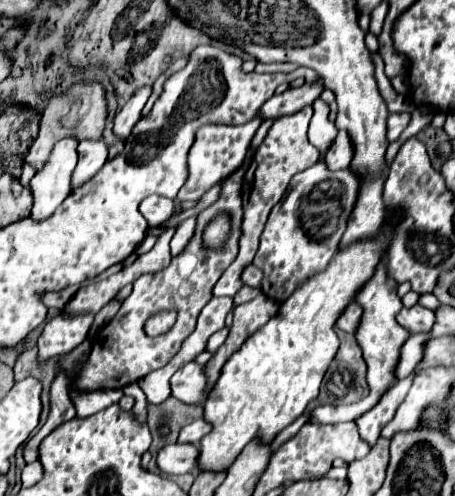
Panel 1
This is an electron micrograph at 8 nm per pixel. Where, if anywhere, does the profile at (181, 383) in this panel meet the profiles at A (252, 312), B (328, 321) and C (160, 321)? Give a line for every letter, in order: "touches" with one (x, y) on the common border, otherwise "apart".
A: touches (206, 377)
B: touches (207, 395)
C: apart

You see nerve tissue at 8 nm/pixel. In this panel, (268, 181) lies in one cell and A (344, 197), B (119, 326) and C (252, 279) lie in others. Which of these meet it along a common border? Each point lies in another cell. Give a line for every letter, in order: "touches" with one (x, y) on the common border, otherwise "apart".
A: touches (275, 204)
B: touches (237, 248)
C: touches (241, 272)

